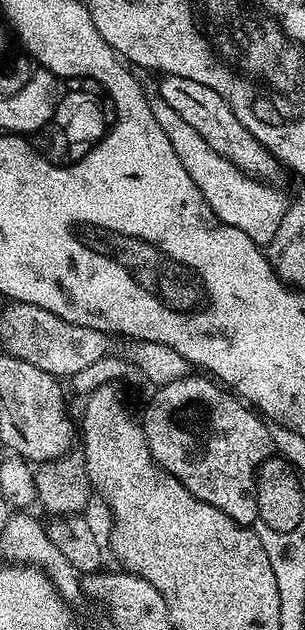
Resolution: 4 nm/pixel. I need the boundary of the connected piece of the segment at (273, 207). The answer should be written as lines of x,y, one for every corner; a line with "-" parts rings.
156,98
151,108
153,117
157,117
157,125
161,125
165,137
169,137
169,145
173,145
173,153
177,153
177,161
185,165
185,173
189,173
189,177
193,177
193,185
201,189
201,197
205,197
211,214
215,215
220,223
233,225
233,229
241,229
241,233
246,233
253,242
270,245
287,211
288,200
283,200
271,188
274,186
270,182
246,175
244,171
237,169
237,165
233,165
233,161
225,161
221,153
213,153
213,149
209,149
205,142
205,137
201,137
201,133
197,133
197,129
193,129
189,121
169,109
163,99

